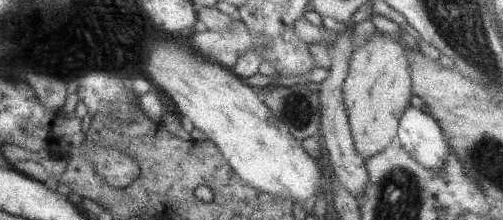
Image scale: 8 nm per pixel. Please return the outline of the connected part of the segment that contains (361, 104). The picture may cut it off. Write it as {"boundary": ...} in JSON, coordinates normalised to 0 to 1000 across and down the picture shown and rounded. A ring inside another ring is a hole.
{"boundary":[[[750,141],[734,168],[730,200],[706,218],[696,264],[696,314],[682,400],[682,459],[690,495],[690,532],[698,573],[706,682],[714,705],[742,714],[771,668],[773,650],[791,618],[791,582],[799,514],[817,482],[821,436],[815,282],[807,259],[807,227],[795,191],[785,191],[771,150]]]}

